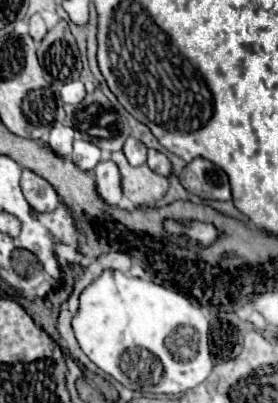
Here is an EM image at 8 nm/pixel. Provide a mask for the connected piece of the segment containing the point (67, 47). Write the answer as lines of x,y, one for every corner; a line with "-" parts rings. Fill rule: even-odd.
60,20
52,30
48,30
38,46
38,60
50,84
62,88
68,82
78,80
82,60
76,40
68,30
68,22

